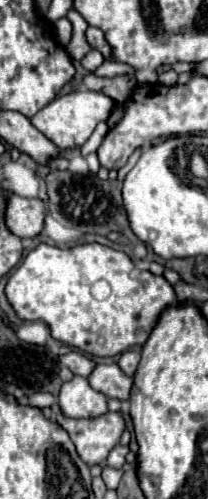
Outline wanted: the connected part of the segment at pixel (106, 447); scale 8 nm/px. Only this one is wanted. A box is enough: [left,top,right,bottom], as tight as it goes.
[51,404,125,466]

